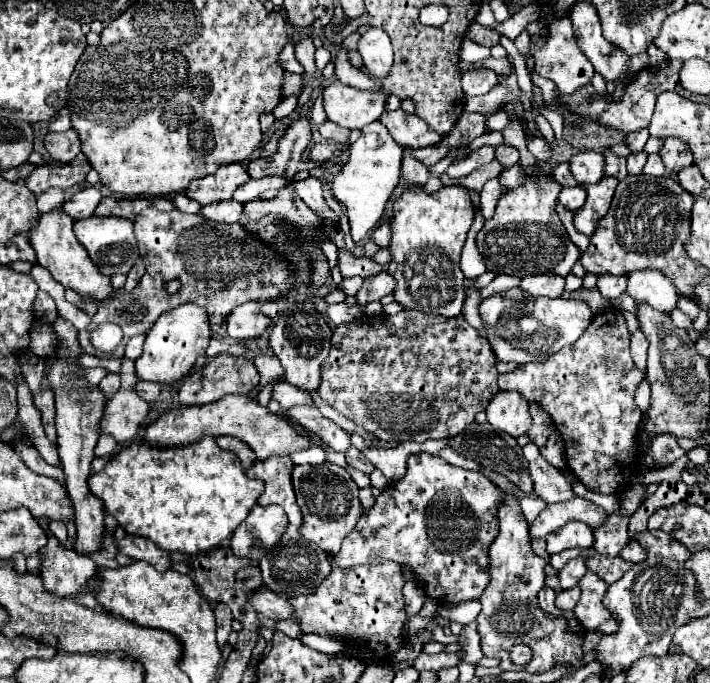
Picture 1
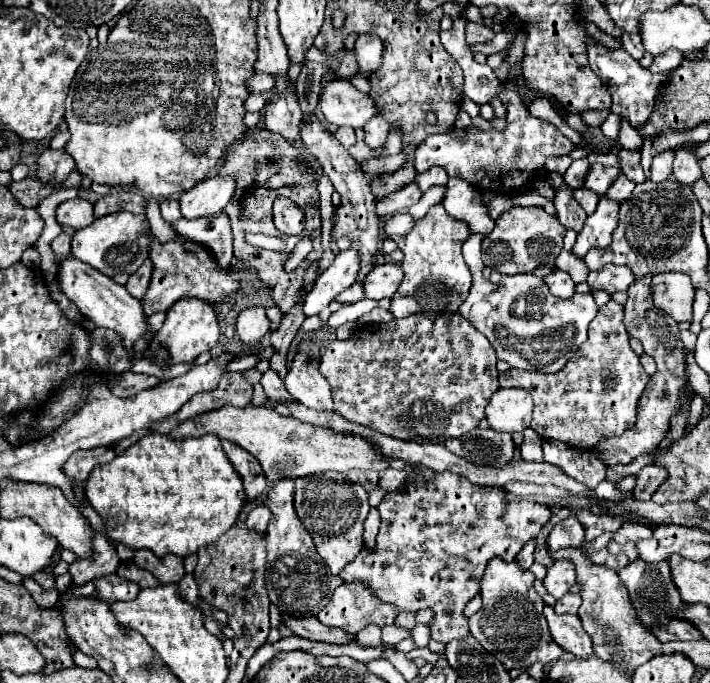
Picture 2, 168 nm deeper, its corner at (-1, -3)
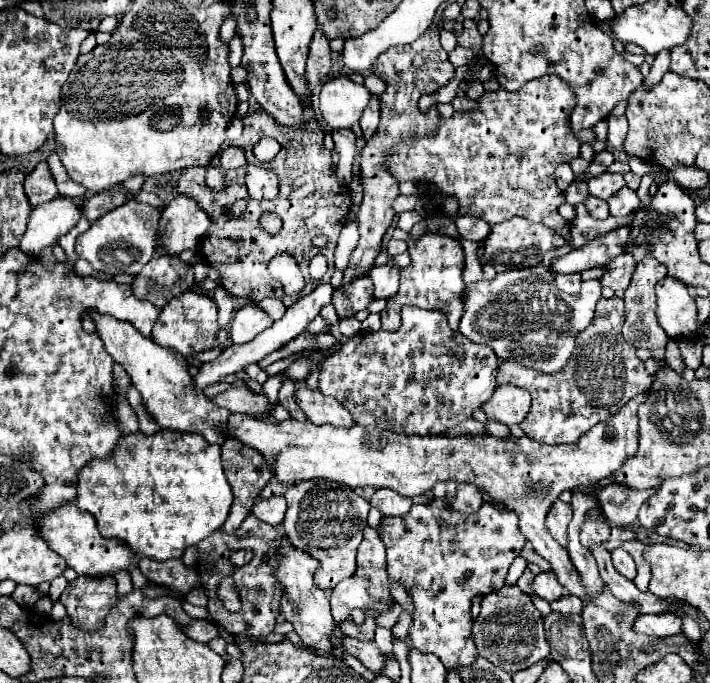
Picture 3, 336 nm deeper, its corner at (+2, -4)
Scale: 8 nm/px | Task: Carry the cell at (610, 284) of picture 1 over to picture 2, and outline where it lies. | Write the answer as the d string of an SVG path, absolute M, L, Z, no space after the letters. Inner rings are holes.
M605 265L599 271L591 271L587 279L591 289L603 289L609 295L613 295L615 291L627 291L633 281L633 273L621 265Z

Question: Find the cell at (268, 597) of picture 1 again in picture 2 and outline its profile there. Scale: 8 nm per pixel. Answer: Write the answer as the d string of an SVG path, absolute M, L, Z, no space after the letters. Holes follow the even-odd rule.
M281 615L283 625L289 627L295 635L311 639L311 641L325 641L325 643L351 643L355 641L355 635L349 635L341 629L327 627L319 623L317 617L293 617L293 615Z

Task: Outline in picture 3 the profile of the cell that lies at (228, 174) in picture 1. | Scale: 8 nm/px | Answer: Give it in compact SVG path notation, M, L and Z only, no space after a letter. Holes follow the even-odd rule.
M176 196L160 216L158 246L170 256L194 250L210 226L208 214L192 198Z

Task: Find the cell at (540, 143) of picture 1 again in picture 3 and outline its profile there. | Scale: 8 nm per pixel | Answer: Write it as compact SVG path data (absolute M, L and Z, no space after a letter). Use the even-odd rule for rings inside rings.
M568 164L558 166L558 168L556 168L556 172L554 172L554 176L556 176L558 188L560 188L562 192L566 192L566 188L574 182L574 176L572 176L572 170L570 170L570 166L568 166Z

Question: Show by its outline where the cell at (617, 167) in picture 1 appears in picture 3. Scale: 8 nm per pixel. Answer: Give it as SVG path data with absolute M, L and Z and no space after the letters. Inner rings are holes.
M624 186L618 194L614 194L608 200L608 204L610 204L610 214L612 216L626 216L640 206L640 200L638 200L636 192L632 192L628 186Z

